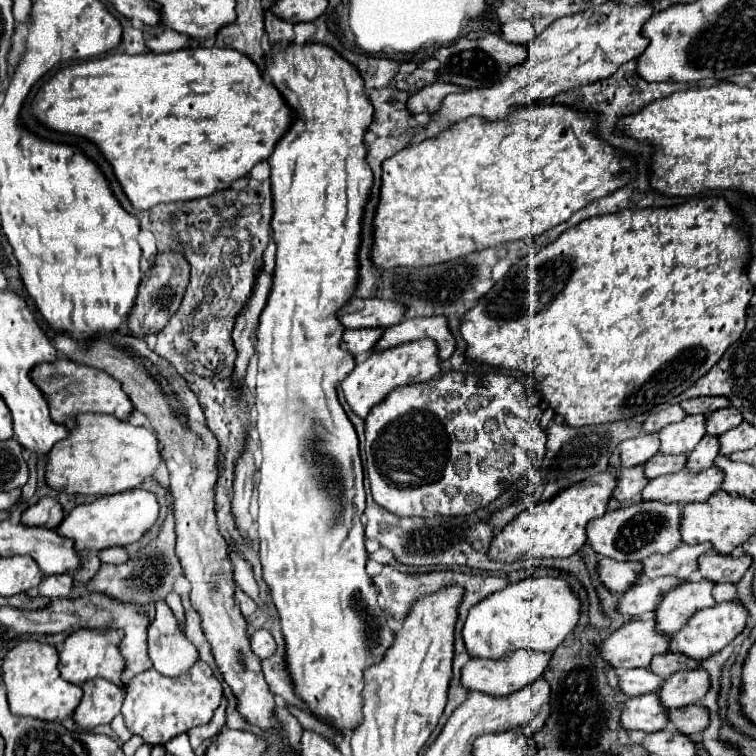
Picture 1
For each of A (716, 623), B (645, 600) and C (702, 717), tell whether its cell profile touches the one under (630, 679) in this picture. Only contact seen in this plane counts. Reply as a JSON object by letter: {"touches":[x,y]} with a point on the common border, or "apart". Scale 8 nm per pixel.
{"A":"apart","B":"apart","C":"apart"}

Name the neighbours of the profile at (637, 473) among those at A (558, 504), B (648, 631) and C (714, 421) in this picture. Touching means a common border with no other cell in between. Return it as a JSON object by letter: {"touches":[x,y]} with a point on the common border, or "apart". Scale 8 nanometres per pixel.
{"A":{"touches":[616,483]},"B":"apart","C":"apart"}

